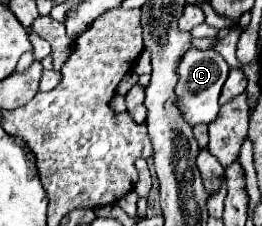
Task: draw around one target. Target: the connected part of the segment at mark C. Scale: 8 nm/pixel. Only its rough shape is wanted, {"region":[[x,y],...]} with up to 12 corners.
{"region":[[189,49],[179,63],[177,105],[187,123],[211,123],[229,65]]}

